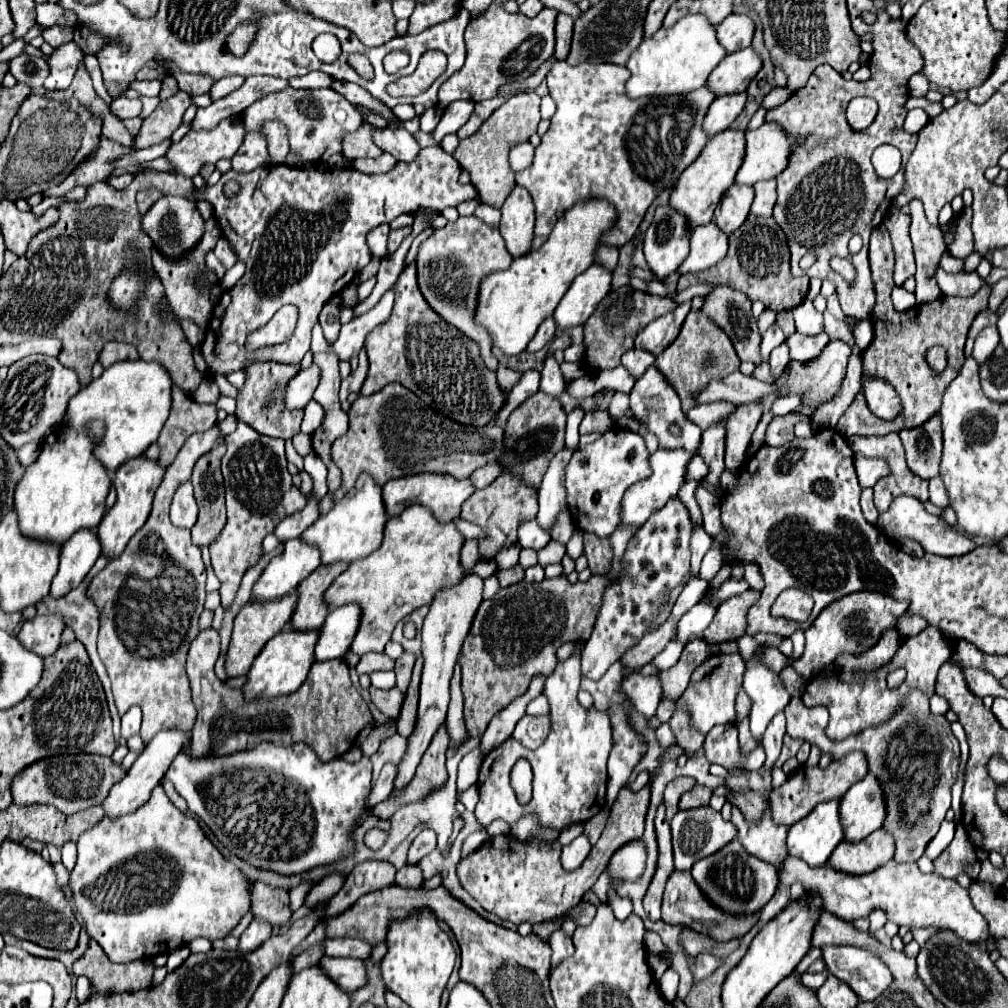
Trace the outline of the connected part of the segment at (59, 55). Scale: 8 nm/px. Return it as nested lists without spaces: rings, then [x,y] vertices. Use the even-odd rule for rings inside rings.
[[[66,42],[60,48],[56,48],[46,60],[50,74],[44,82],[44,88],[46,90],[66,90],[74,78],[74,72],[82,56],[84,52],[76,46],[76,42]]]

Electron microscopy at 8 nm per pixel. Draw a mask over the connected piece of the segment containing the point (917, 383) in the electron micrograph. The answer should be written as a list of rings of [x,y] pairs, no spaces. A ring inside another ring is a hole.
[[[882,224],[876,226],[870,236],[870,270],[872,270],[874,290],[876,290],[876,306],[872,314],[874,340],[868,346],[868,350],[862,354],[864,376],[874,374],[890,382],[904,402],[904,412],[900,412],[900,418],[896,418],[896,422],[884,422],[868,410],[864,396],[860,392],[836,424],[836,430],[848,438],[854,434],[886,436],[890,432],[910,430],[910,428],[922,426],[924,422],[928,422],[928,418],[940,412],[944,390],[950,386],[950,382],[956,378],[956,374],[964,364],[964,342],[966,342],[970,324],[976,318],[976,314],[988,306],[988,294],[990,294],[990,286],[982,286],[970,298],[938,298],[920,308],[916,306],[912,310],[906,310],[904,314],[892,310],[890,292],[894,288],[894,280],[892,280],[894,250],[890,244],[888,230]],[[932,346],[944,346],[948,352],[948,370],[944,370],[940,378],[932,378],[932,372],[928,370],[928,366],[924,366],[924,354]]]

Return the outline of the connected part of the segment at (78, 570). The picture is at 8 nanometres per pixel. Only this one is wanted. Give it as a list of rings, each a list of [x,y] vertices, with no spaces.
[[[78,530],[64,546],[62,546],[62,556],[60,556],[60,570],[52,582],[50,596],[58,598],[64,596],[68,590],[76,588],[94,562],[98,560],[102,548],[98,534],[94,530]]]

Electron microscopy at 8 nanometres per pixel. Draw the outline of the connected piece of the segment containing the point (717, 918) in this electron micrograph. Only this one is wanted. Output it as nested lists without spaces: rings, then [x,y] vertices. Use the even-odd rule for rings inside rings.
[[[674,870],[670,874],[670,878],[666,882],[666,890],[664,890],[662,920],[672,926],[686,926],[700,934],[708,934],[716,942],[727,942],[734,938],[742,938],[756,924],[758,914],[752,918],[728,918],[728,914],[720,914],[720,910],[716,910],[716,906],[708,906],[708,902],[704,902],[704,896],[700,894],[700,890],[696,890],[696,882],[692,882],[690,872]]]

